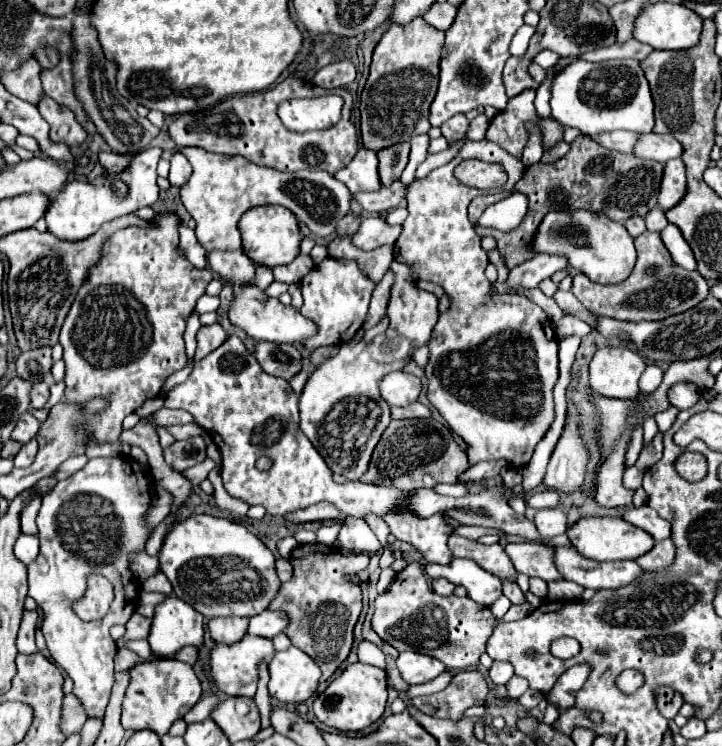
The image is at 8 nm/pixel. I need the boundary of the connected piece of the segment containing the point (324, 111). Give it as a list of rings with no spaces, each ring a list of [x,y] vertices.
[[[322,95],[312,99],[288,99],[280,103],[278,117],[292,131],[328,129],[340,119],[344,101],[338,95]]]

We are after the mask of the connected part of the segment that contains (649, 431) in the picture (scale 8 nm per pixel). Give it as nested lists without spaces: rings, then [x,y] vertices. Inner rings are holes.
[[[654,417],[646,419],[643,424],[643,432],[643,446],[647,446],[658,433],[658,427]]]

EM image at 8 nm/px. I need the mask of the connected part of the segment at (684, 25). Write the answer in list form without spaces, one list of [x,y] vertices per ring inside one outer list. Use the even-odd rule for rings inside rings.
[[[654,3],[636,17],[634,39],[652,49],[680,51],[696,45],[700,31],[702,19],[692,9],[676,3]]]

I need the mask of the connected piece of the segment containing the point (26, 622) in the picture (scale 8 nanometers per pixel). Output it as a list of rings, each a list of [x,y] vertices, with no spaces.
[[[24,611],[22,625],[20,625],[18,639],[16,639],[16,647],[18,647],[18,651],[24,653],[24,655],[38,653],[38,649],[36,649],[36,645],[34,645],[34,625],[36,625],[36,617],[38,617],[38,613]]]

